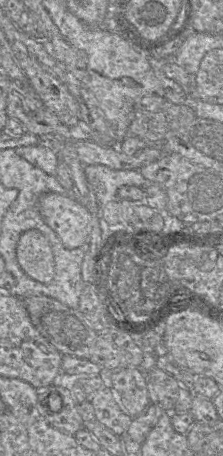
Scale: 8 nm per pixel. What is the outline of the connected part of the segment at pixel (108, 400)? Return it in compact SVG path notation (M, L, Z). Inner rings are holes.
M111 387L97 391L89 402L95 420L118 436L125 433L133 420L125 411L119 393Z

